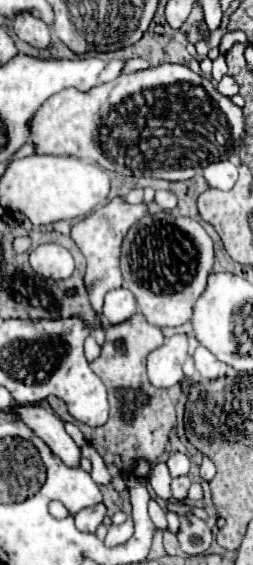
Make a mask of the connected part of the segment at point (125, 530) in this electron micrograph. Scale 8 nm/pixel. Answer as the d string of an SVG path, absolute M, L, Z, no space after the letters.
M128 518L126 522L122 522L122 524L118 524L118 526L112 524L112 526L108 528L108 536L106 536L104 544L106 544L106 546L118 546L118 544L124 544L124 542L132 536L132 532L134 532L132 518Z

